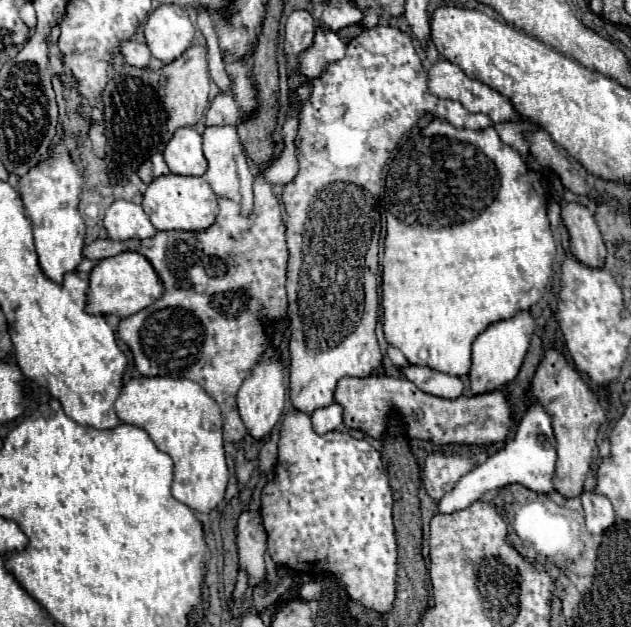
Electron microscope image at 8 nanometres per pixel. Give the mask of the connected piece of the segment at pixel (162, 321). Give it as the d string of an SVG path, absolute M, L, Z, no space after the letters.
M320 26L316 28L316 36L312 46L298 54L296 70L306 78L296 90L288 94L288 114L282 124L282 154L272 160L264 170L254 178L254 210L250 214L242 214L242 208L228 198L218 198L218 216L216 222L200 232L158 232L148 240L96 240L84 248L84 256L90 260L102 260L110 256L118 256L122 252L138 252L148 258L152 268L158 274L162 284L162 296L150 304L152 310L140 310L128 318L122 318L118 324L120 340L132 350L134 366L142 376L166 376L166 378L188 378L198 382L220 406L222 422L224 422L224 442L240 442L246 434L244 424L236 410L236 394L242 382L252 374L254 366L264 360L268 350L266 326L274 318L286 316L288 298L286 298L286 266L288 266L288 248L286 248L286 226L282 220L280 202L274 194L274 186L288 184L298 174L298 158L296 158L296 134L300 126L300 104L304 104L312 94L312 82L320 78L326 68L334 62L340 62L346 54L346 44L336 36L336 32L324 32Z

